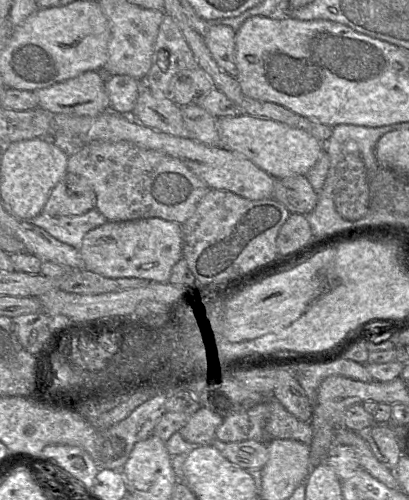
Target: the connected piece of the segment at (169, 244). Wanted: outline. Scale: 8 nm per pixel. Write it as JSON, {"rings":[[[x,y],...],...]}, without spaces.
{"rings":[[[158,217],[107,221],[87,232],[78,251],[84,268],[101,276],[166,283],[173,266],[182,257],[182,227]]]}

